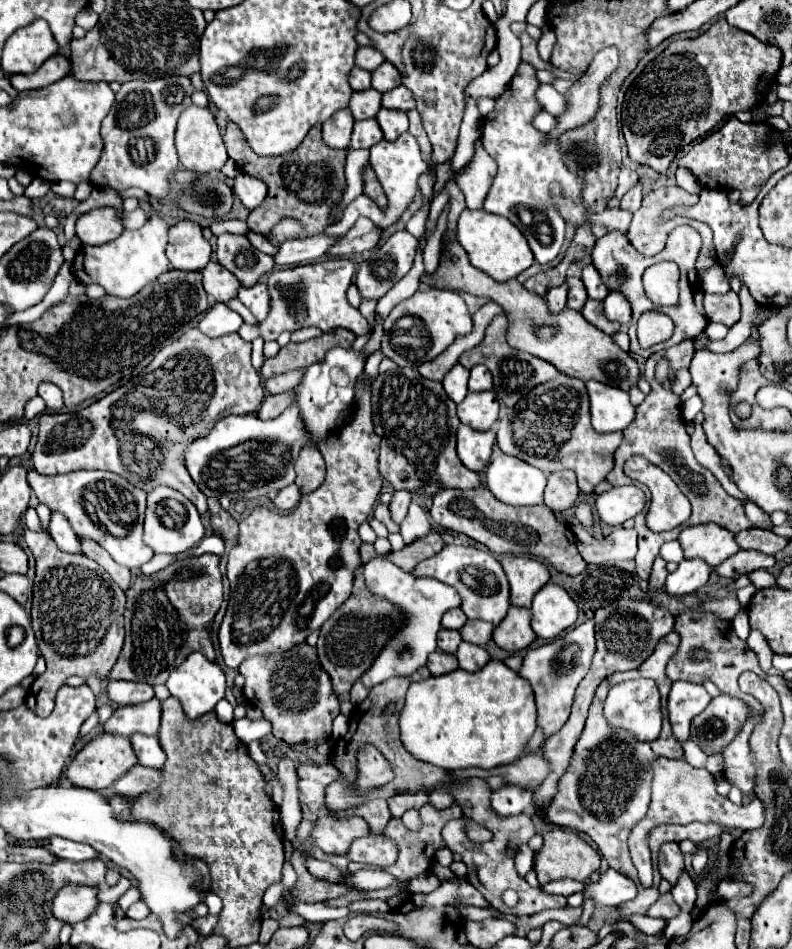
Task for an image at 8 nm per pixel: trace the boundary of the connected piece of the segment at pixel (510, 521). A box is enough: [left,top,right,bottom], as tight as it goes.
[430,486,586,576]

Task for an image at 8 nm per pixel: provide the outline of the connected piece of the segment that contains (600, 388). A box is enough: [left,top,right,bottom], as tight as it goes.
[586,380,636,432]

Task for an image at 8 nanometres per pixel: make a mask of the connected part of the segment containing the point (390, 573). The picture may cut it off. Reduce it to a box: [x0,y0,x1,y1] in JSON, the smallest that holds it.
[362,558,462,688]

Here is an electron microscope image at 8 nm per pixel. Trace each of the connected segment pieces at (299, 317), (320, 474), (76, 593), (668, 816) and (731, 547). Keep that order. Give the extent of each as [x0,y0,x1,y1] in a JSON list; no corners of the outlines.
[[238,260,368,342],[296,446,326,494],[24,526,126,716],[628,757,764,888],[678,524,740,568]]

